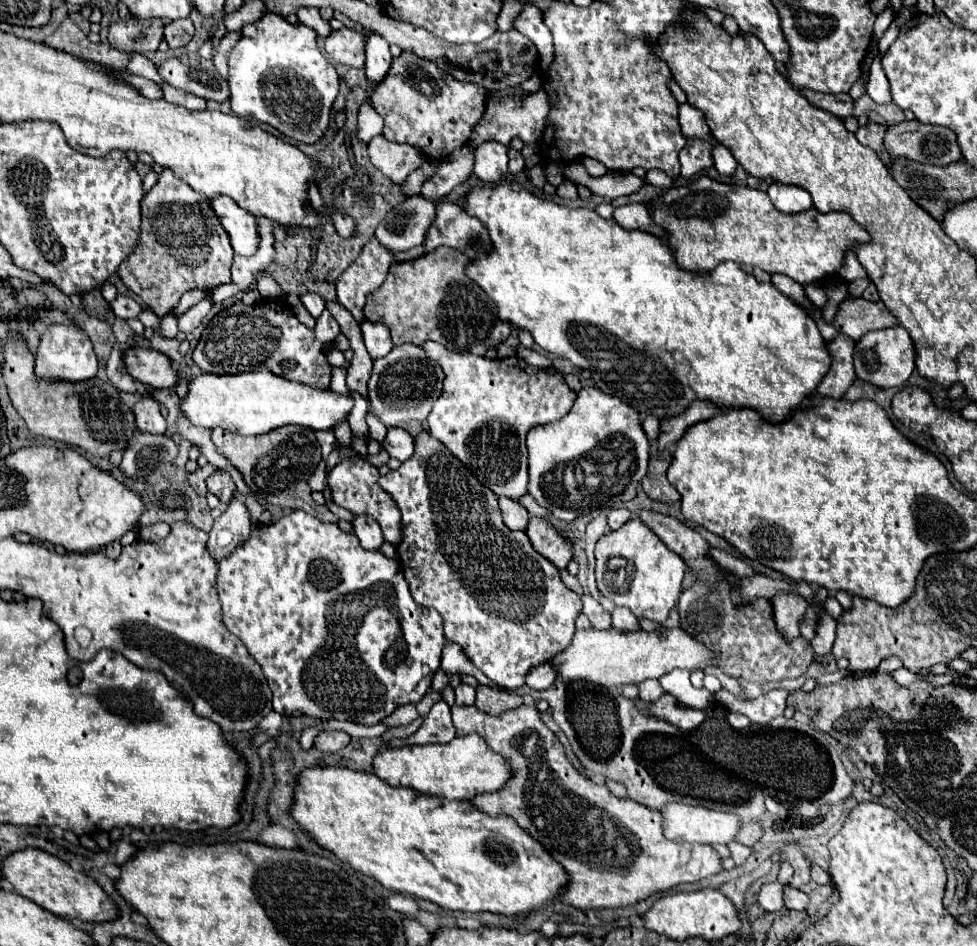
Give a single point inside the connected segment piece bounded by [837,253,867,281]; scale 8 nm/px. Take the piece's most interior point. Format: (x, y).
(851, 269)

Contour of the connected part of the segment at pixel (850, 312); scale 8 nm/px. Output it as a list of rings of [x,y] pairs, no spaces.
[[[863,297],[843,299],[837,315],[833,317],[833,327],[855,341],[859,341],[867,331],[877,331],[893,325],[897,325],[897,319],[881,301],[871,303]]]

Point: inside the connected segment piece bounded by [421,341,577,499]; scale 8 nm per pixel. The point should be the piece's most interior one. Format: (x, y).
(487, 406)

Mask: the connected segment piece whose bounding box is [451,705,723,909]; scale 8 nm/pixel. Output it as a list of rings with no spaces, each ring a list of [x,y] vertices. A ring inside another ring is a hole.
[[[475,705],[471,707],[451,707],[453,725],[457,735],[477,733],[485,739],[485,743],[513,767],[513,779],[505,785],[505,789],[495,791],[491,795],[477,795],[473,799],[475,807],[489,815],[507,813],[513,817],[533,839],[537,839],[555,861],[559,861],[567,875],[569,885],[559,895],[561,901],[579,907],[579,909],[617,909],[629,907],[637,901],[643,901],[655,893],[667,891],[681,883],[695,883],[713,874],[723,871],[722,859],[711,845],[697,845],[697,843],[675,843],[667,841],[663,835],[663,813],[643,807],[633,799],[615,797],[607,785],[595,785],[585,775],[581,775],[571,761],[567,759],[563,745],[559,743],[557,735],[545,727],[539,717],[535,705],[521,705],[517,709],[509,709],[503,715],[487,715],[479,711]]]

